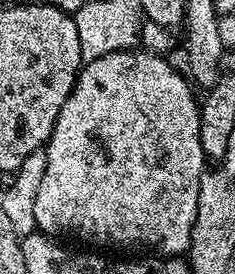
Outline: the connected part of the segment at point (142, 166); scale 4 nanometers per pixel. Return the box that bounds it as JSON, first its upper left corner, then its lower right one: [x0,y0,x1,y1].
[36,48,208,256]

